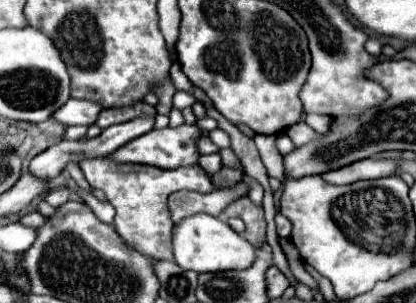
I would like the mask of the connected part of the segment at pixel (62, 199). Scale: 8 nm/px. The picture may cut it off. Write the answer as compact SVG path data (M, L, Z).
M67 189L49 191L49 193L45 193L45 197L43 197L43 201L47 201L47 203L53 205L53 207L61 207L63 203L67 203L67 199L69 199L69 191L67 191Z

